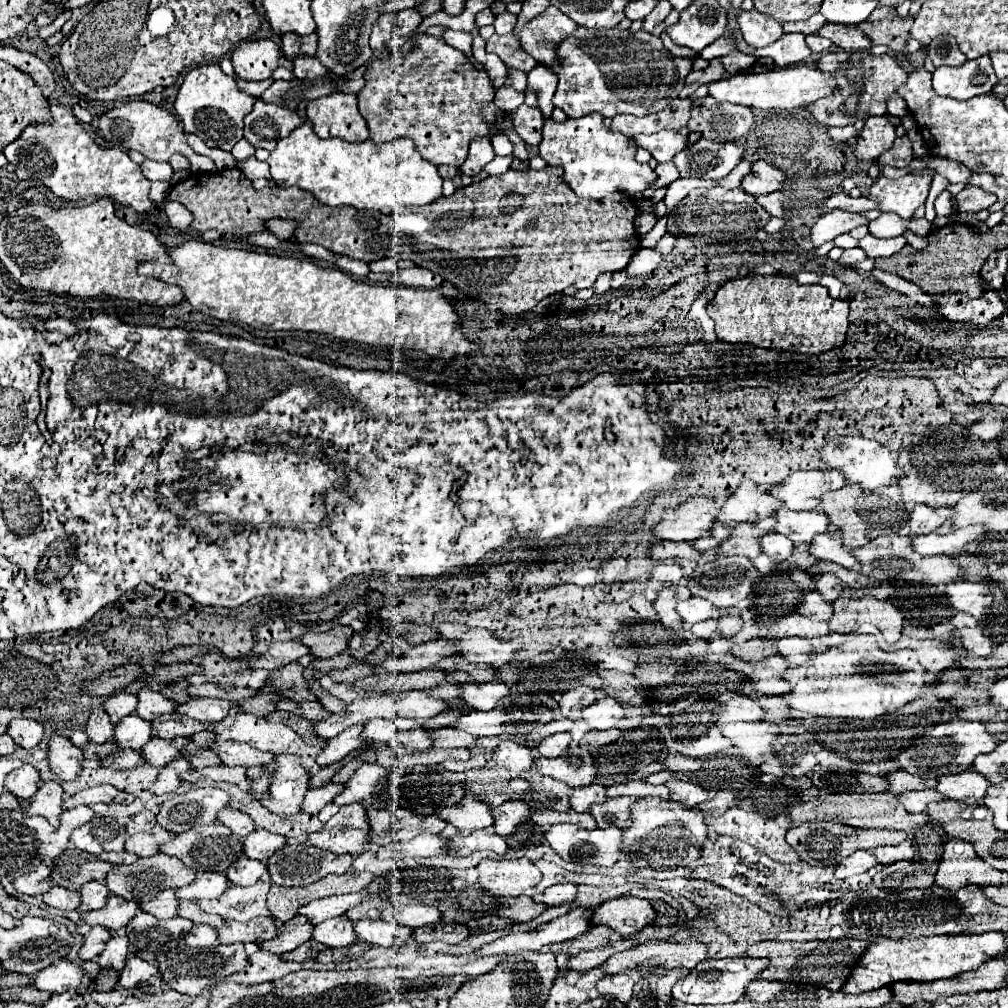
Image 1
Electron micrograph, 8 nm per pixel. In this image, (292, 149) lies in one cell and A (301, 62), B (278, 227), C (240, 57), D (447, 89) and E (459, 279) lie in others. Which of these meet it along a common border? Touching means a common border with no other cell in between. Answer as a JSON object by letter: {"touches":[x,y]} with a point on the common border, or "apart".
{"A":"apart","B":"apart","C":"apart","D":{"touches":[413,143]},"E":{"touches":[335,205]}}

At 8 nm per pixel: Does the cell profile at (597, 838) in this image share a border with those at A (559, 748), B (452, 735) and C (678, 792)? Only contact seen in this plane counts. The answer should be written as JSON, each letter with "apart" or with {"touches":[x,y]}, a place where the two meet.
{"A":"apart","B":"apart","C":"apart"}

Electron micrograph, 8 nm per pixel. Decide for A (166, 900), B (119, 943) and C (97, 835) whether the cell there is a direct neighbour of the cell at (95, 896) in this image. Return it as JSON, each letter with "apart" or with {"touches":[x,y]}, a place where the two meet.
{"A":"apart","B":"apart","C":"apart"}

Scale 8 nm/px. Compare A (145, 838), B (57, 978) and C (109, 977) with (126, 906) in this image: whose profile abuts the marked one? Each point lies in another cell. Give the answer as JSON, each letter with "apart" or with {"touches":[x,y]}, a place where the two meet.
{"A":"apart","B":"apart","C":"apart"}

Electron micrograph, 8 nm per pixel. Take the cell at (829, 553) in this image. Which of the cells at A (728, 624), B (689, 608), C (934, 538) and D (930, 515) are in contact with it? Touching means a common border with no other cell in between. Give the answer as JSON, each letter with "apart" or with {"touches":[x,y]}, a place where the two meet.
{"A":"apart","B":"apart","C":"apart","D":"apart"}

